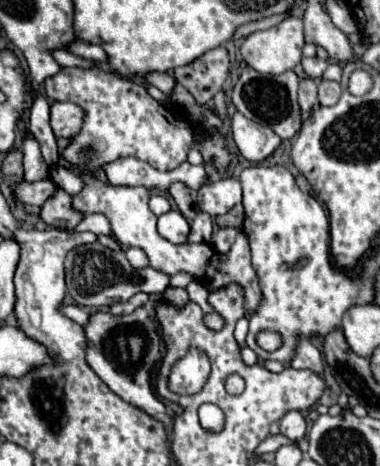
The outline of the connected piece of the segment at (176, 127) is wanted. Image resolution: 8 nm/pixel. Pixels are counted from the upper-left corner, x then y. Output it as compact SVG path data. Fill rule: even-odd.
M60 68L58 74L44 82L46 96L58 102L76 102L84 110L84 126L80 134L74 134L70 144L62 150L62 158L68 166L84 172L96 174L108 162L116 158L134 156L138 160L148 162L156 170L174 170L176 166L188 160L188 152L196 148L206 164L214 164L218 172L226 172L232 162L232 152L228 146L228 138L218 130L204 130L202 140L196 140L198 128L182 118L176 112L176 118L168 118L164 114L174 114L174 110L166 108L158 100L154 100L148 90L134 80L120 78L114 72L92 68Z

